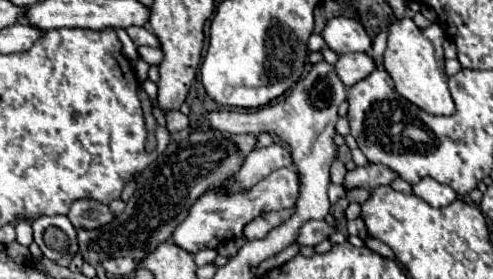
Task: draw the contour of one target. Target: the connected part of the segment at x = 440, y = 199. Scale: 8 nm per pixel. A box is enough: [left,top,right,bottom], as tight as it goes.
[413,177,457,207]

